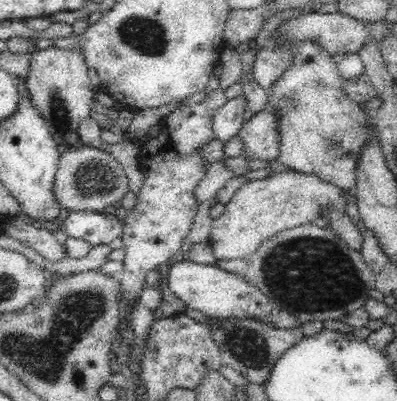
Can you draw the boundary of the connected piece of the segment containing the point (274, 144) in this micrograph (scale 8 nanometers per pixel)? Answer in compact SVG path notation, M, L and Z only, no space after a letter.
M265 107L242 124L237 134L238 139L242 139L244 142L244 158L246 160L269 161L277 159L280 147L278 120L275 111Z

